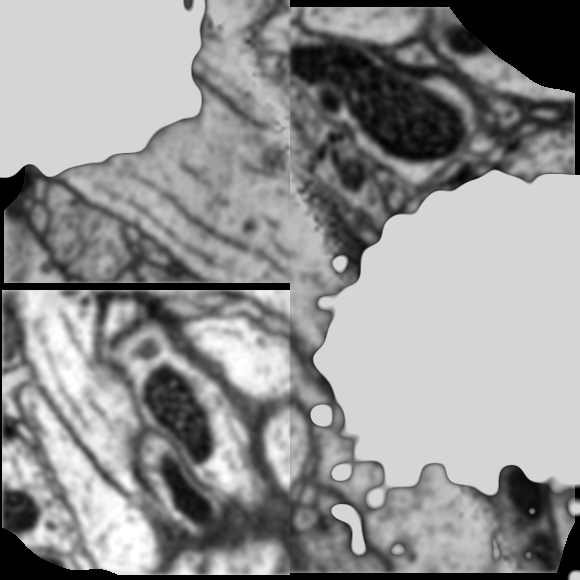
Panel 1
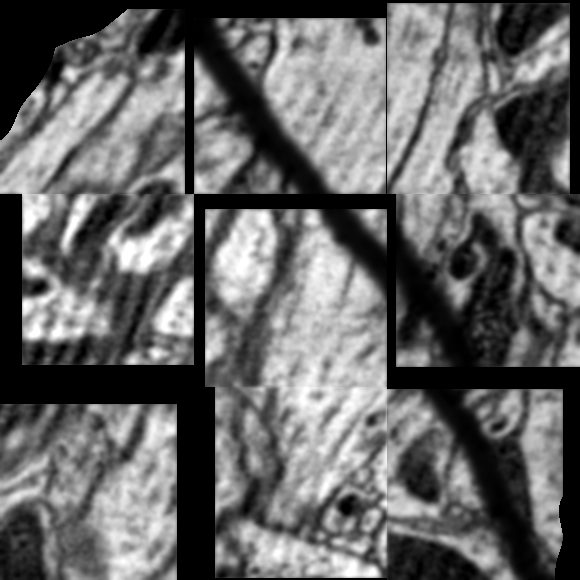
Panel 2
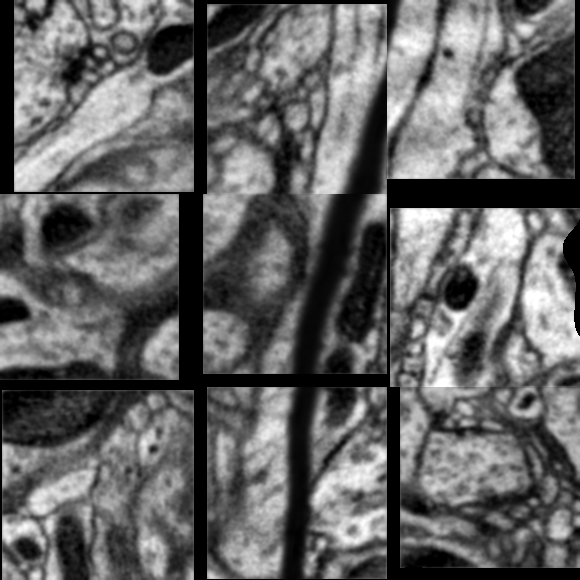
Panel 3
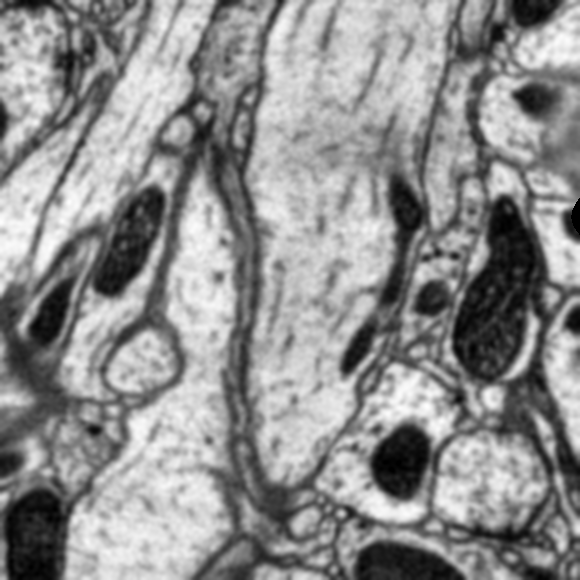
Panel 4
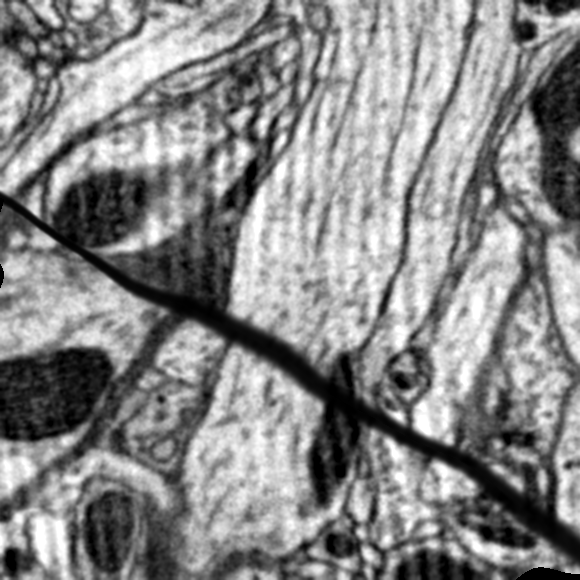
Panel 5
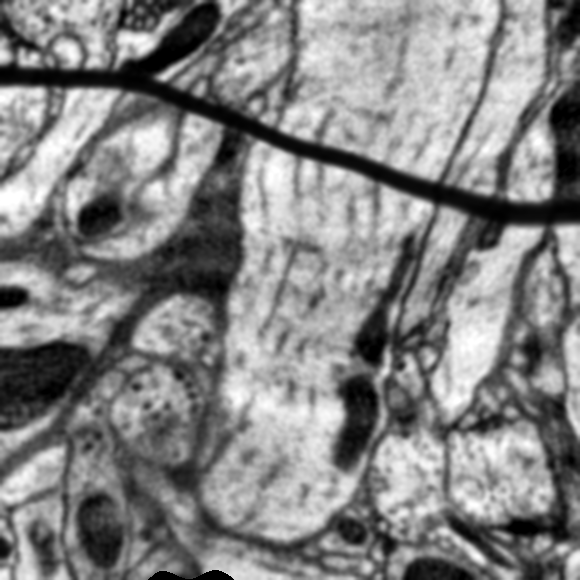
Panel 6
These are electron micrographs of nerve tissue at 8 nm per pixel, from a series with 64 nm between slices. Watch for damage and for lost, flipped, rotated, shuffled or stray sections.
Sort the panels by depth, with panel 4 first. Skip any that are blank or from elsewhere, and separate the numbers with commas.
4, 1, 2, 3, 6, 5

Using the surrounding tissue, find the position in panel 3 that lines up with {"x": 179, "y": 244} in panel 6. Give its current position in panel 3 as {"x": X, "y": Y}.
{"x": 223, "y": 261}

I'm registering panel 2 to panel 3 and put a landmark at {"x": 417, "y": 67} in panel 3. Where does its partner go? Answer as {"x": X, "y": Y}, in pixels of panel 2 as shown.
{"x": 411, "y": 130}

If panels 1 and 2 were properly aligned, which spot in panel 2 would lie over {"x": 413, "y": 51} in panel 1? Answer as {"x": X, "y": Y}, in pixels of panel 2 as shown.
{"x": 551, "y": 304}

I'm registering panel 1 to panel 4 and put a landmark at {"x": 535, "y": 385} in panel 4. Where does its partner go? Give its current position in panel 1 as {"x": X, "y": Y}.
{"x": 502, "y": 104}

